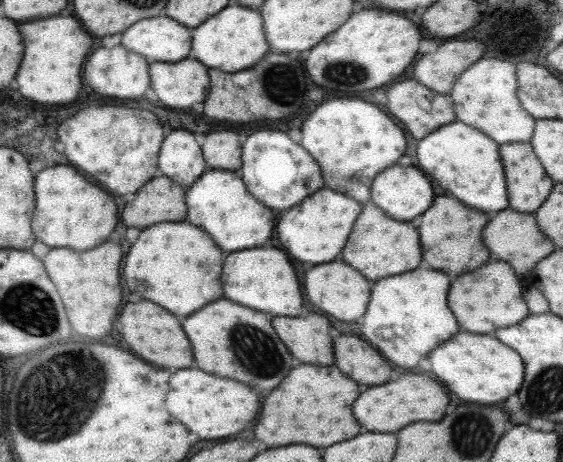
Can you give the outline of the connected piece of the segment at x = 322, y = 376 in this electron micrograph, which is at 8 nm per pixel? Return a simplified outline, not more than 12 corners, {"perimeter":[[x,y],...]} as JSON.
{"perimeter":[[333,364],[293,368],[263,400],[267,446],[359,434],[359,386]]}

